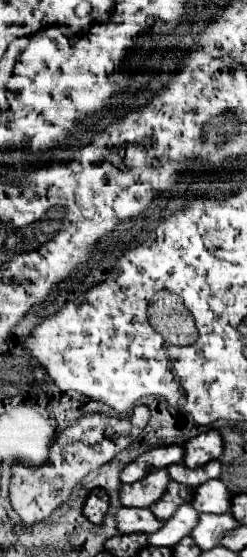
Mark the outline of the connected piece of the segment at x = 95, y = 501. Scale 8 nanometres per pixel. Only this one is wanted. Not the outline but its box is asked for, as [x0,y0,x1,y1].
[82,488,108,524]

